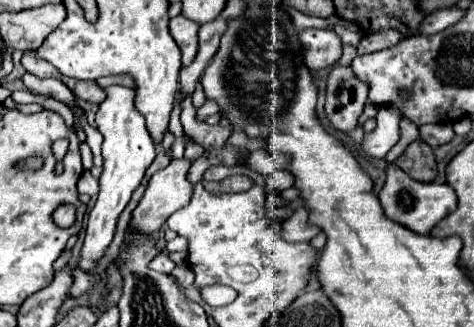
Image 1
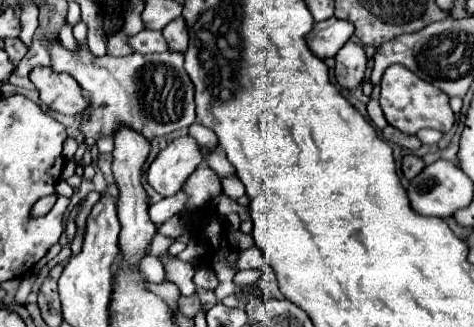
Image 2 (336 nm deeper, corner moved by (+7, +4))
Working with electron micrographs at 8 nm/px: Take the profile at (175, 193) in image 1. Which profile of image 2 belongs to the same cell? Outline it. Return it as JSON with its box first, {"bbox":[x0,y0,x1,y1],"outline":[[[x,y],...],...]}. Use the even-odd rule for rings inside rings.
{"bbox":[147,137,203,197],"outline":[[[177,137],[165,147],[147,169],[147,183],[161,195],[171,197],[181,191],[183,181],[199,167],[203,155],[193,137]]]}

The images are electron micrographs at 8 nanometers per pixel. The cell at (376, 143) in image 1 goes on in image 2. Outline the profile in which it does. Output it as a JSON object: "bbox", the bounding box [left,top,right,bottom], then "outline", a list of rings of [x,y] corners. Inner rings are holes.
{"bbox":[379,65,455,135],"outline":[[[391,65],[383,73],[379,103],[385,113],[387,123],[407,135],[415,135],[419,129],[425,129],[425,127],[447,133],[455,123],[455,115],[449,107],[449,97],[437,87],[433,87],[431,83],[419,79],[415,73],[411,73],[403,65]]]}

